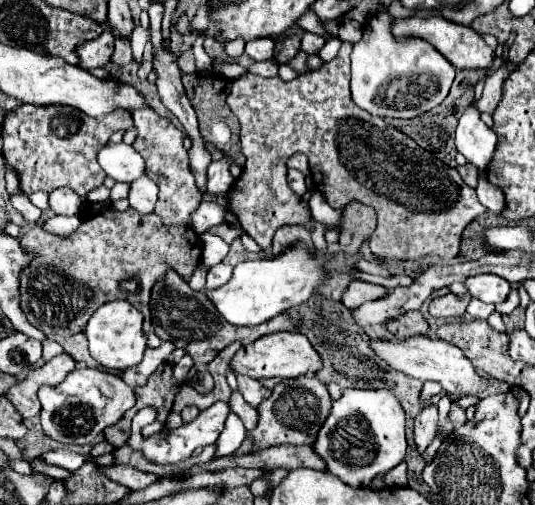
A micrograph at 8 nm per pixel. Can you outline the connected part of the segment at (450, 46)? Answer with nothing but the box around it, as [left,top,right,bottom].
[391,16,493,68]

